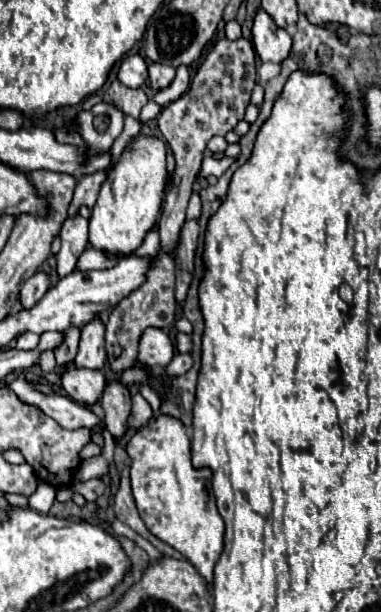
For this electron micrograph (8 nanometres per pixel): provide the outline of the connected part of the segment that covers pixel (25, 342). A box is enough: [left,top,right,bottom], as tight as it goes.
[16,334,40,350]

